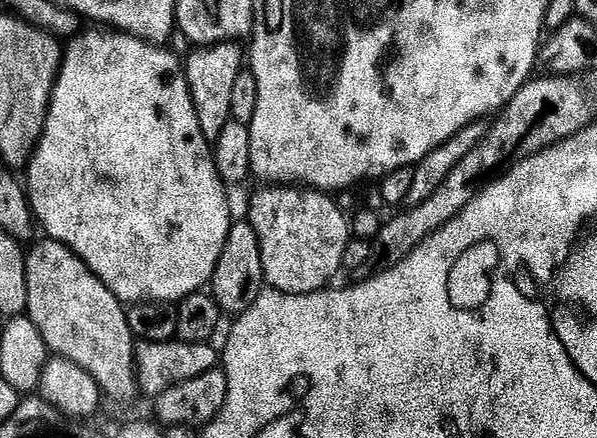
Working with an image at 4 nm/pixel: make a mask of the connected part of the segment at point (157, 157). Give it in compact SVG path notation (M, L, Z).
M83 31L81 34L75 36L73 40L65 45L62 67L58 69L58 82L54 85L54 93L50 99L50 113L46 115L46 125L42 131L38 149L34 151L34 157L30 159L29 165L24 172L24 187L30 202L33 219L37 223L38 220L42 223L42 228L46 231L43 233L49 239L60 242L73 250L86 263L88 270L92 270L92 274L96 274L96 278L100 278L100 282L104 282L104 286L108 286L108 290L112 290L112 294L116 294L116 298L121 300L123 305L129 306L132 304L145 304L147 302L177 302L183 300L184 297L191 296L193 292L203 291L213 281L216 262L220 262L220 254L224 250L224 242L228 238L228 230L232 223L232 217L230 217L230 200L226 197L228 185L224 183L216 170L211 141L206 140L200 130L200 118L196 118L196 106L192 102L192 94L186 81L186 70L183 61L181 59L177 60L169 52L169 47L149 44L146 40L137 40L135 36L127 36L125 34L110 34L114 36L105 36L102 32L85 32Z

